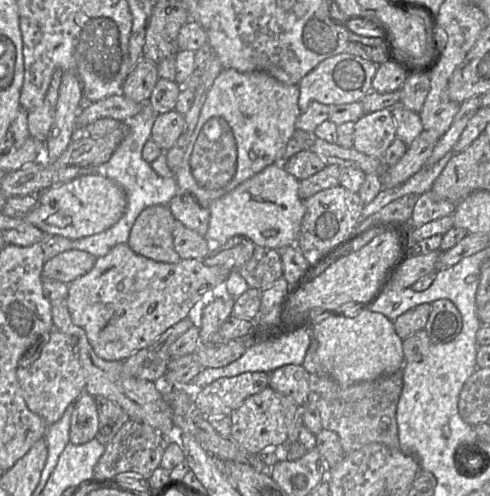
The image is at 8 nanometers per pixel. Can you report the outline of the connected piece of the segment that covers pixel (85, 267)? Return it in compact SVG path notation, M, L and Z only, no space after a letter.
M70 249L46 260L42 277L69 284L88 273L95 265L96 259L86 251Z

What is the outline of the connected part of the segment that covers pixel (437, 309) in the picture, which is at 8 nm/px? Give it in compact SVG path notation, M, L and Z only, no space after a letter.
M440 299L432 302L431 313L424 330L432 344L448 344L460 334L462 317L453 302Z

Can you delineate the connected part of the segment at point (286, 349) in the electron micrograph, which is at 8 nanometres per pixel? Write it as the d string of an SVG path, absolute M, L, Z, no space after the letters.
M300 329L296 332L283 335L276 339L250 342L244 354L231 364L220 368L202 368L201 372L196 375L182 389L189 389L193 394L197 389L211 384L220 378L234 377L246 372L266 372L271 373L285 365L302 365L306 352L311 343L311 333L308 330Z

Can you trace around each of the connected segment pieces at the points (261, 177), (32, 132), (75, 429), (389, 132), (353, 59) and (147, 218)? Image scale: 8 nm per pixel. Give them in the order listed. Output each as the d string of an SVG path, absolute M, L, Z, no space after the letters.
M273 163L245 180L225 195L208 204L210 213L207 241L215 242L216 247L223 246L232 236L244 235L256 246L280 250L288 245L295 245L302 219L305 214L304 200L298 194L299 180L289 174L282 163Z
M61 70L54 72L42 105L27 114L29 135L40 142L47 138L53 122L62 73Z
M84 391L74 402L70 421L70 442L85 444L95 438L98 430L98 415L95 398Z
M391 109L365 113L354 122L353 148L367 156L381 159L396 139L396 124Z
M340 53L321 61L298 83L300 112L304 112L311 102L325 105L338 105L360 102L372 91L372 80L377 71L377 64L351 53Z
M168 205L147 207L134 222L127 244L148 259L177 263L181 258L173 246L174 221Z

